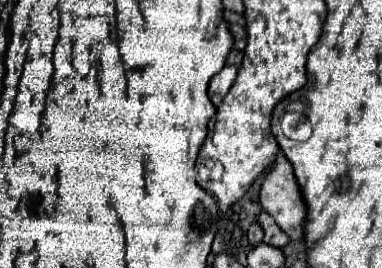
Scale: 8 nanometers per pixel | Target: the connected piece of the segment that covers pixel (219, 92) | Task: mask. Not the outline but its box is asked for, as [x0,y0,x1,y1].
[209,66,237,106]

